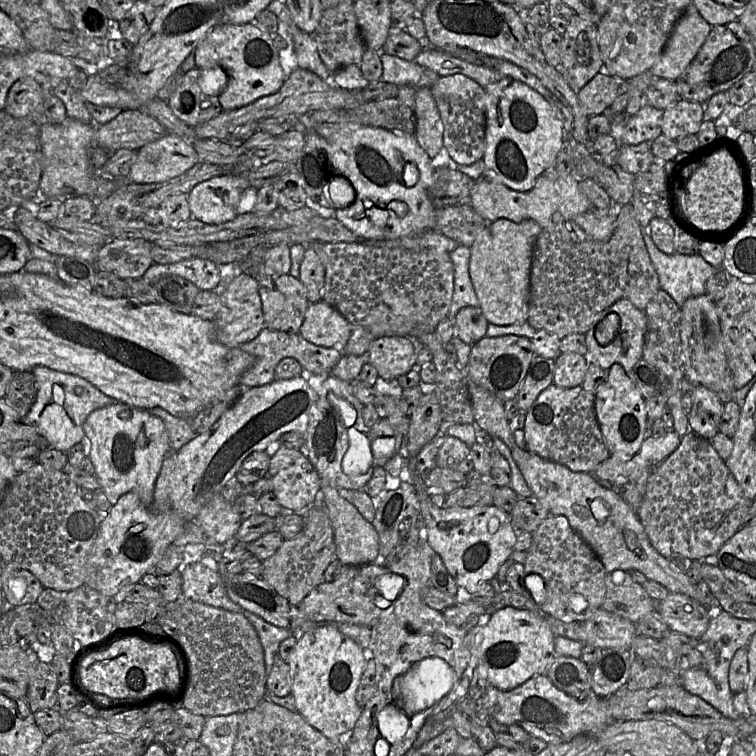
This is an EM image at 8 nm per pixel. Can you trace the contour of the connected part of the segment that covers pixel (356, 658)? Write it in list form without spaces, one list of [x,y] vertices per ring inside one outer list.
[[[318,623],[302,634],[292,635],[296,636],[297,643],[287,663],[292,681],[291,695],[295,700],[296,711],[323,735],[337,739],[345,732],[353,730],[363,710],[356,701],[356,692],[366,664],[366,651],[354,640],[343,635],[335,624]]]

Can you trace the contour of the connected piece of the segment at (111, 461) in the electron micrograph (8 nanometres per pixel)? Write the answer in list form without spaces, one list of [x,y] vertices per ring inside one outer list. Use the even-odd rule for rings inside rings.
[[[117,402],[90,413],[84,431],[89,441],[88,457],[108,501],[114,505],[121,496],[135,492],[145,506],[153,508],[157,477],[165,458],[172,452],[162,420],[149,410]]]

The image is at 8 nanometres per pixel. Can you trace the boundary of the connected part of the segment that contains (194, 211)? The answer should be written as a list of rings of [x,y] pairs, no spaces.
[[[222,174],[198,183],[187,194],[191,218],[206,224],[235,219],[242,193],[250,184],[242,177]]]

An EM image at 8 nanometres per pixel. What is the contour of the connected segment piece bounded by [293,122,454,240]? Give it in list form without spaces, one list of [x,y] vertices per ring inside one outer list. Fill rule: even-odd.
[[[350,122],[315,123],[312,127],[302,124],[293,129],[301,129],[304,133],[315,132],[322,137],[321,148],[326,150],[335,175],[346,179],[354,189],[353,202],[337,209],[331,204],[329,207],[322,207],[307,199],[305,206],[314,210],[317,215],[325,218],[335,217],[356,235],[377,240],[398,239],[435,228],[436,209],[431,196],[434,173],[440,167],[452,166],[454,161],[445,147],[435,157],[431,157],[418,144],[415,134],[403,134]]]

